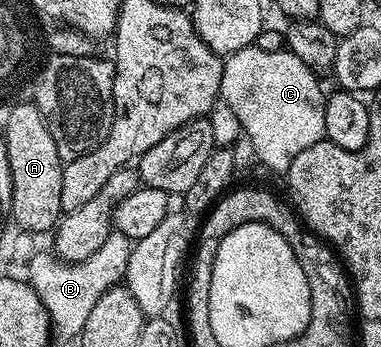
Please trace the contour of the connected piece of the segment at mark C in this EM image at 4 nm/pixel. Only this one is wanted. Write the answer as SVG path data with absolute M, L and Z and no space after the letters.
M251 44L228 54L221 66L221 96L233 117L245 128L253 153L275 172L284 174L291 167L291 159L299 151L307 151L325 136L323 111L325 97L321 93L318 74L294 53L272 53Z

